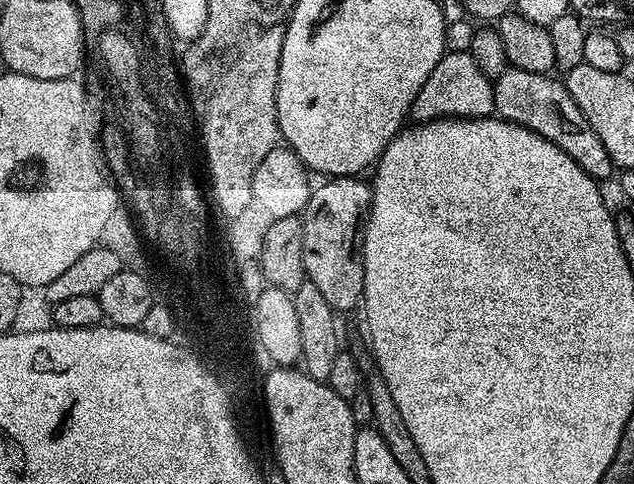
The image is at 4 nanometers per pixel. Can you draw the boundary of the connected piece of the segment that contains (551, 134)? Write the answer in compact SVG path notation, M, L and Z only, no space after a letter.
M511 66L505 68L502 75L495 77L492 86L495 115L526 130L534 130L534 134L554 142L554 146L558 146L558 150L566 150L566 154L570 154L570 158L574 158L574 162L578 162L588 176L597 182L604 182L614 172L613 162L578 110L574 98L570 98L570 90L563 79L555 80L554 77L546 72L531 72Z

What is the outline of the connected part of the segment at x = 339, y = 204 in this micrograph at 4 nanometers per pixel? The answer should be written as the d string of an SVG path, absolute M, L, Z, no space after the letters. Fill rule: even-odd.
M334 176L311 189L302 213L302 262L307 283L318 286L326 302L340 314L361 303L364 294L364 261L358 247L362 213L372 197L367 179Z

